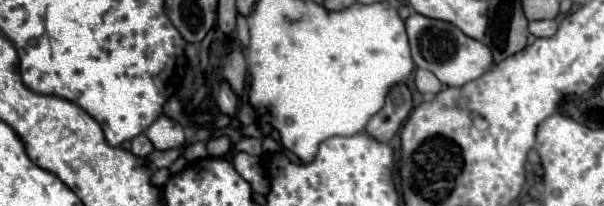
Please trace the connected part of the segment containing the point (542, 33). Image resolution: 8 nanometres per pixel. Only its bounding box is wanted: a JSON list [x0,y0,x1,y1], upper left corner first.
[529,20,557,38]

